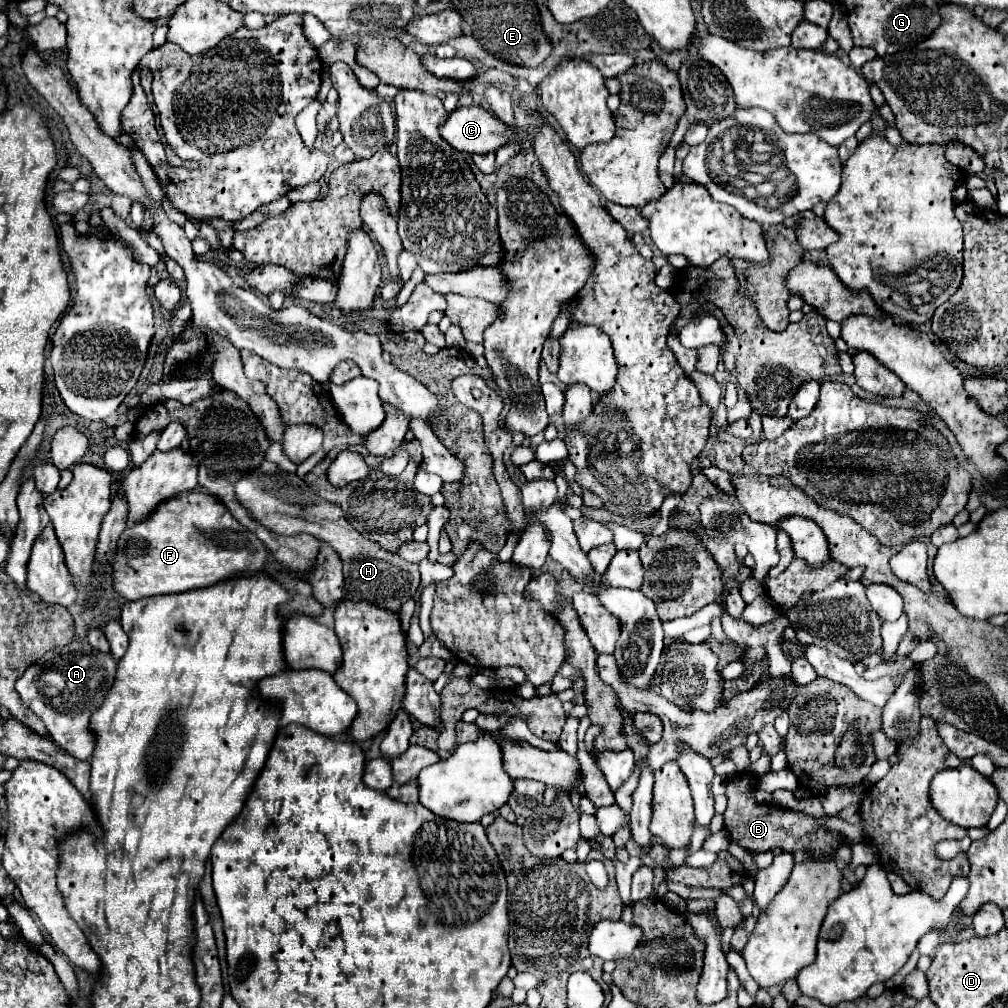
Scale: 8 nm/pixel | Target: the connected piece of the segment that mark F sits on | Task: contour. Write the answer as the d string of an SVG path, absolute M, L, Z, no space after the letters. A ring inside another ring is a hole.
M204 492L176 494L158 504L150 518L126 528L120 538L112 560L112 588L126 600L140 600L158 594L178 594L194 588L212 586L234 574L254 574L264 568L268 558L266 546L246 530L216 498Z

